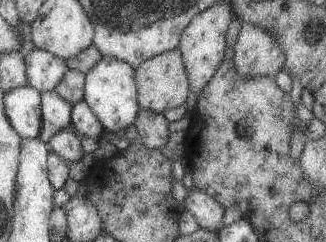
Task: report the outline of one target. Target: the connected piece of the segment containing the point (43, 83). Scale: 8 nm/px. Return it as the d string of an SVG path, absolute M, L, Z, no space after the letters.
M36 47L24 56L24 60L27 84L40 93L52 91L68 69L60 57Z

